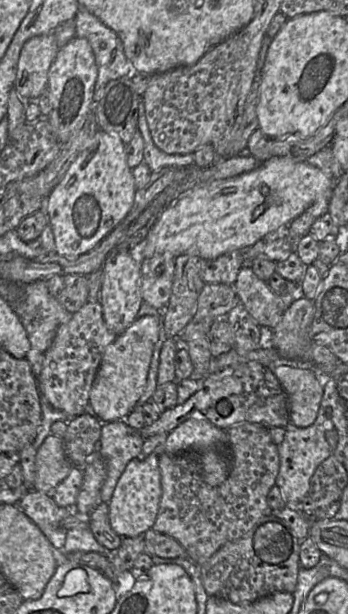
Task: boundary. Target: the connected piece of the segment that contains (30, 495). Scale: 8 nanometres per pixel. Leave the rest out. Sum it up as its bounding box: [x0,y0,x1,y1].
[16,490,73,549]

